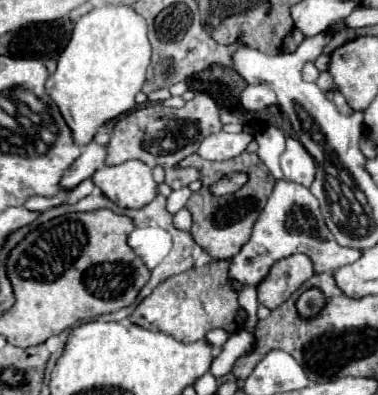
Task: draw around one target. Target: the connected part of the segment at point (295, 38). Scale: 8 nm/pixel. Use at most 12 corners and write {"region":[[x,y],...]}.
{"region":[[293,27],[283,39],[283,53],[293,53],[305,41],[301,29]]}

